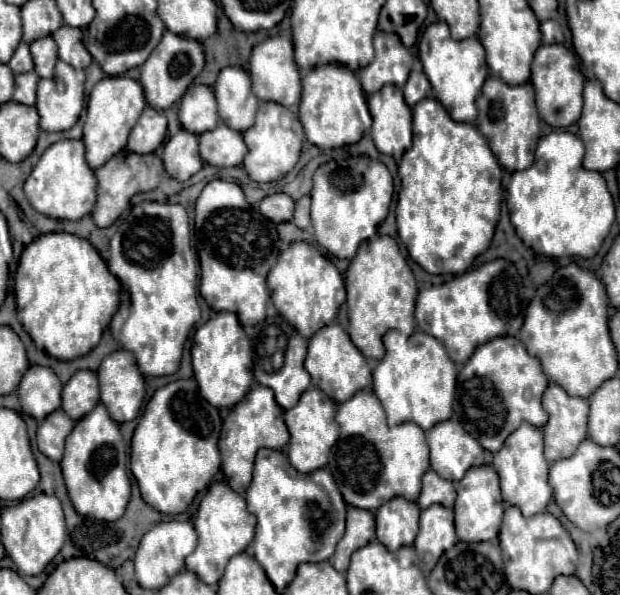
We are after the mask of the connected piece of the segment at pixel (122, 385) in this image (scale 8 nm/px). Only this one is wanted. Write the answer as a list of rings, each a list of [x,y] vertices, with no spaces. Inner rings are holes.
[[[116,350],[108,354],[98,368],[98,382],[100,402],[106,404],[114,422],[122,424],[138,416],[146,390],[132,352]]]

